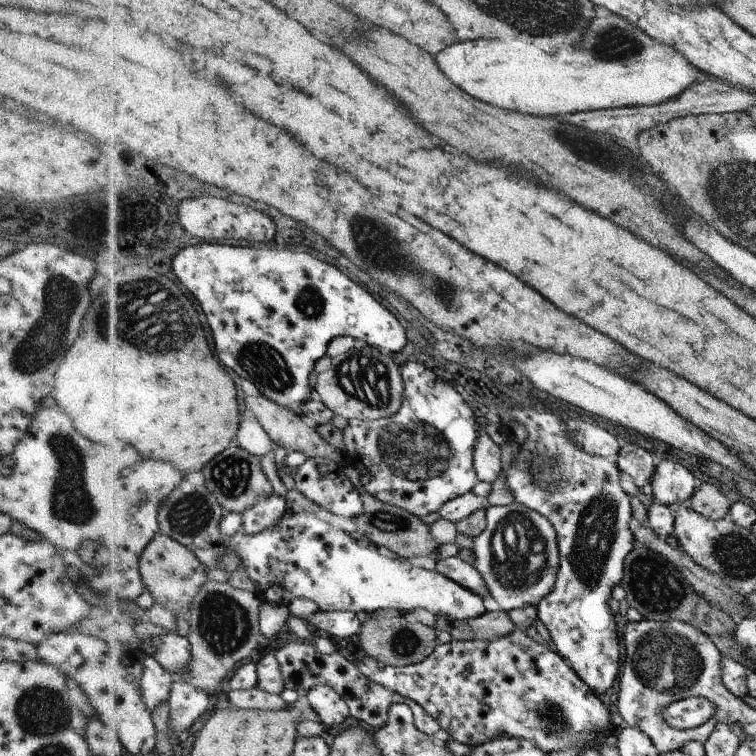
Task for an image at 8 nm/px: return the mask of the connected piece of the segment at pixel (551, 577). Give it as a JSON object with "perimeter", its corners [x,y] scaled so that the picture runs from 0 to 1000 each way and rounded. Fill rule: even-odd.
{"perimeter":[[[687,665],[672,669],[647,669],[642,675],[643,700],[627,712],[626,733],[630,735],[626,747],[640,765],[649,791],[660,807],[672,811],[679,806],[709,803],[734,776],[735,759],[739,755],[739,725],[734,698],[728,688],[712,676],[702,675]]]}

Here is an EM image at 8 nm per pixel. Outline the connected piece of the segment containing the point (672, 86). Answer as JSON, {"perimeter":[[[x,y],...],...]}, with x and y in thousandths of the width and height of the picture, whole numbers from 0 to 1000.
{"perimeter":[[[806,17],[803,21],[787,21],[786,26],[780,30],[780,37],[775,40],[775,42],[767,50],[767,56],[762,56],[759,61],[757,61],[757,66],[738,66],[735,71],[725,71],[725,69],[720,69],[717,63],[720,63],[720,56],[725,53],[725,48],[722,50],[717,50],[717,53],[712,53],[712,50],[690,50],[690,48],[683,48],[681,50],[673,52],[627,52],[623,54],[604,56],[591,61],[589,65],[585,65],[577,74],[577,85],[579,85],[579,90],[598,106],[606,116],[610,116],[615,123],[619,123],[622,127],[627,130],[632,130],[632,132],[638,132],[640,135],[646,135],[646,138],[651,138],[653,140],[659,140],[661,143],[667,143],[667,146],[672,147],[683,147],[687,149],[696,149],[706,153],[728,153],[728,155],[745,155],[747,152],[753,152],[763,148],[772,147],[788,147],[788,146],[804,146],[804,144],[817,144],[825,143],[831,140],[860,140],[862,138],[876,138],[876,135],[884,135],[884,132],[889,132],[889,130],[894,130],[894,127],[899,127],[905,119],[909,119],[921,108],[921,103],[923,99],[930,99],[925,95],[923,90],[918,87],[914,82],[910,82],[909,77],[905,77],[903,71],[899,69],[894,69],[889,61],[881,61],[881,58],[876,58],[876,56],[868,56],[868,53],[862,53],[860,48],[852,45],[851,40],[847,40],[845,34],[839,34],[835,29],[815,21],[813,19]]]}

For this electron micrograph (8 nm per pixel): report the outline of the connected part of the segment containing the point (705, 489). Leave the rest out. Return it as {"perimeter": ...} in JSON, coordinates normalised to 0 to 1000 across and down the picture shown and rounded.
{"perimeter":[[[929,640],[921,653],[915,653],[914,672],[931,685],[952,688],[963,680],[968,664],[960,661],[960,648],[950,648],[947,643]]]}

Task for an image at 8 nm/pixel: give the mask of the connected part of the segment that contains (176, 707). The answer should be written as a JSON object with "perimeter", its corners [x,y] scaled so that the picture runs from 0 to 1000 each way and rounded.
{"perimeter":[[[239,898],[233,899],[225,926],[225,958],[230,967],[247,970],[272,944],[278,922],[269,911]]]}

